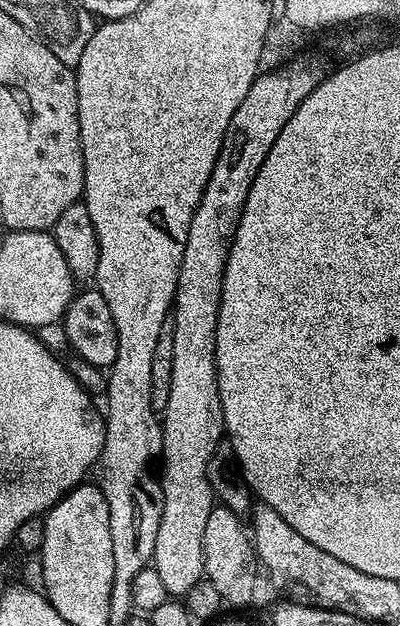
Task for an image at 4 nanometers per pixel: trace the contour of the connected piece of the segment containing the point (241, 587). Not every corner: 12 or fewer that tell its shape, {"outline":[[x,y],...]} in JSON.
{"outline":[[216,504],[204,524],[205,581],[249,607],[260,563],[243,519]]}

